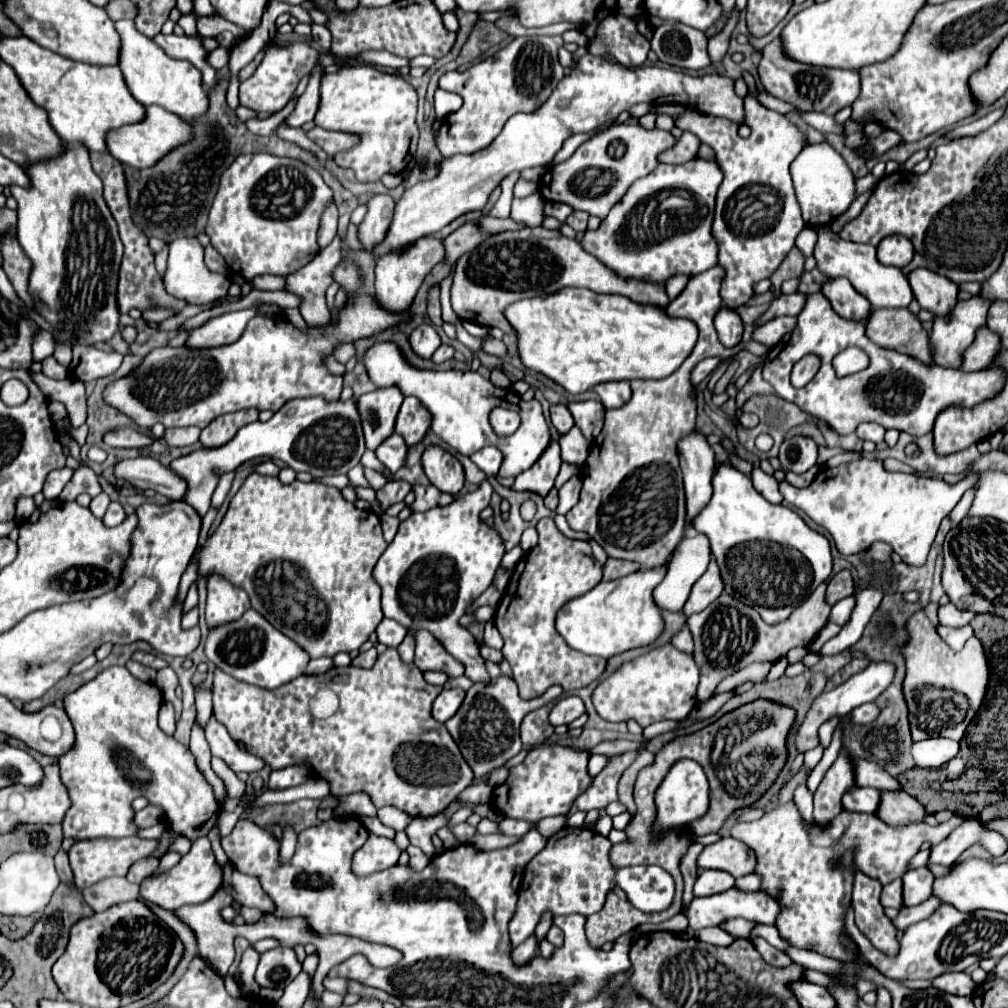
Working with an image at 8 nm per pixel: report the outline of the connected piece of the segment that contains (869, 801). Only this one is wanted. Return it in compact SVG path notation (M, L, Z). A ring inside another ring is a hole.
M851 787L847 795L843 795L843 809L857 813L875 813L879 805L879 791L871 791L871 787Z

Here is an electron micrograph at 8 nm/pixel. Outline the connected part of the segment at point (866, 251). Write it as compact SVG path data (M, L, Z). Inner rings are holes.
M817 229L819 239L815 247L815 259L817 267L823 275L835 279L835 277L847 277L857 293L865 295L865 299L871 303L871 307L907 307L913 299L913 291L909 287L907 277L899 267L887 267L877 261L877 253L873 245L859 245L851 241L843 241L839 235L831 233L829 229Z

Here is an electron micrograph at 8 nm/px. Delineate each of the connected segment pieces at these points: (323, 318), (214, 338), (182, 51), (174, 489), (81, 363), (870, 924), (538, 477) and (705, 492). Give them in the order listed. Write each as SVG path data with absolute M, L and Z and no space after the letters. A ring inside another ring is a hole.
M335 237L311 263L285 279L285 291L301 299L299 311L309 327L327 325L331 311L325 303L325 289L333 283L331 271L341 261L341 239Z
M259 303L243 311L233 311L233 313L223 313L219 317L211 317L199 329L191 331L187 345L201 349L201 347L219 347L219 345L233 343L235 339L241 337L247 323L257 315L257 311L259 311Z
M159 33L155 39L155 43L159 43L161 49L165 49L165 53L173 59L185 59L189 63L193 63L199 71L201 71L201 79L205 83L207 89L211 89L217 81L215 81L215 69L207 63L207 55L209 51L203 47L203 39L201 37L177 37L177 35L163 35Z
M137 457L137 459L125 459L115 465L115 477L125 479L133 487L145 491L153 489L171 501L183 501L187 493L187 483L179 479L175 473L171 473L169 467L161 465L153 457Z
M79 343L73 345L73 361L71 375L79 381L91 381L99 377L109 377L119 367L119 353L101 351L97 347L83 347Z
M857 873L853 885L853 911L855 911L855 925L859 931L867 935L867 939L883 953L895 955L899 951L897 943L897 929L893 927L891 919L885 917L883 907L879 903L881 883Z
M551 441L547 451L539 457L539 461L515 477L515 483L511 485L513 491L531 491L539 493L539 497L545 497L555 483L555 477L559 473L561 457L559 457L559 443Z
M691 431L679 441L679 463L683 471L685 495L687 495L687 519L691 521L711 499L715 457L701 431Z

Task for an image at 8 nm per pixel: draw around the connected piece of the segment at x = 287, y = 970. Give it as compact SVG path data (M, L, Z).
M275 947L265 951L259 959L255 981L259 987L285 989L301 973L301 963L293 949Z

